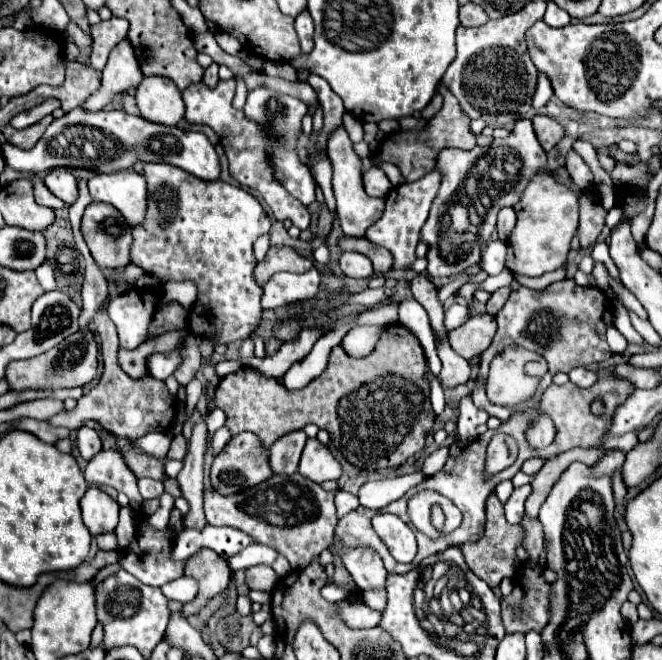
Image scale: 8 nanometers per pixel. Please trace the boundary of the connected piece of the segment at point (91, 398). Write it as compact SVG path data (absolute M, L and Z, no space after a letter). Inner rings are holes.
M104 303L98 307L96 315L92 317L92 323L96 327L96 337L98 337L100 351L102 351L104 373L102 373L98 385L92 391L88 391L86 395L82 395L78 399L78 405L72 411L62 411L62 413L54 415L50 419L50 423L56 427L58 425L68 427L74 431L74 429L80 429L84 425L84 421L98 421L106 431L116 433L120 437L128 437L128 439L140 439L152 431L164 431L164 427L168 427L176 415L176 401L170 397L164 381L156 381L154 377L132 379L120 369L120 365L116 361L116 355L118 355L116 327L110 321Z

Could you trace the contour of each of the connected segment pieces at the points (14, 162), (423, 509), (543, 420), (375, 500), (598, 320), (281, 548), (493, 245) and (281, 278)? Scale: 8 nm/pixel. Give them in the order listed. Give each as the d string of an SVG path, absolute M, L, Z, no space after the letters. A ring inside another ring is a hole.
M74 109L60 119L54 119L42 139L32 149L20 149L10 143L4 143L2 153L6 165L16 171L30 173L44 173L54 167L82 167L96 173L112 173L118 169L130 169L134 165L136 155L136 159L144 163L176 165L202 181L216 181L220 177L218 155L204 133L156 125L124 111L90 113Z
M424 490L416 494L416 497L412 497L410 503L408 503L410 520L416 525L418 531L426 533L428 537L440 537L440 531L430 521L432 505L443 505L444 513L450 513L450 529L456 529L460 525L462 515L450 499L444 499L444 496L434 493L434 491Z
M541 414L539 419L534 421L534 425L528 429L526 437L532 447L548 447L554 441L556 428L553 421L546 414Z
M418 471L418 473L402 475L402 477L366 481L360 487L360 493L358 493L360 505L370 507L370 509L384 509L388 503L400 499L406 491L410 491L416 485L420 485L424 479L426 477L422 475L422 471Z
M564 279L558 283L552 283L544 291L534 291L528 287L520 287L518 291L510 293L506 305L496 313L496 335L492 345L482 353L480 361L480 377L476 379L476 387L472 391L472 401L478 409L488 411L490 415L506 421L512 413L519 413L529 409L538 409L542 399L542 393L546 387L552 383L552 377L556 373L568 373L574 367L588 367L594 363L604 363L610 359L608 343L606 343L606 325L612 323L612 313L606 295L596 289L596 287L578 287L574 279ZM548 319L554 319L554 331L552 331L552 341L548 345ZM558 319L558 323L556 323ZM558 327L558 333L556 333ZM516 343L528 351L534 351L542 355L548 363L548 373L542 377L540 387L536 395L532 397L530 403L518 405L518 407L505 407L490 403L488 406L488 397L486 397L486 375L488 375L488 365L500 353L506 345Z
M300 473L274 475L272 479L236 495L220 495L212 487L206 489L204 511L210 525L236 527L252 535L258 543L274 547L278 553L286 555L292 569L300 569L334 545L334 529L338 523L334 495L334 491L324 491L318 483Z
M490 241L482 253L480 253L480 267L488 275L498 275L504 269L504 259L506 259L506 245L502 241Z
M310 269L302 275L278 273L278 275L272 275L264 283L262 307L276 309L276 307L292 305L296 301L308 301L308 299L314 299L318 295L318 291L320 291L318 269Z

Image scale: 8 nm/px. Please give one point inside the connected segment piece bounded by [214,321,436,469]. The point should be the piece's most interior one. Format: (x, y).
(377, 410)

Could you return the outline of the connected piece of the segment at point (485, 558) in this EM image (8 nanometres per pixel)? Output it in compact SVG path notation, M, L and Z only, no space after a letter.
M492 493L486 501L486 531L484 531L482 539L476 541L476 543L464 543L460 549L462 549L462 555L464 555L464 561L466 561L468 569L476 577L486 581L488 587L494 589L494 587L500 585L500 581L504 577L514 575L514 571L516 571L516 567L514 567L516 547L522 545L522 539L524 539L524 531L520 531L520 525L508 525L506 523L502 503L498 501L496 493Z

